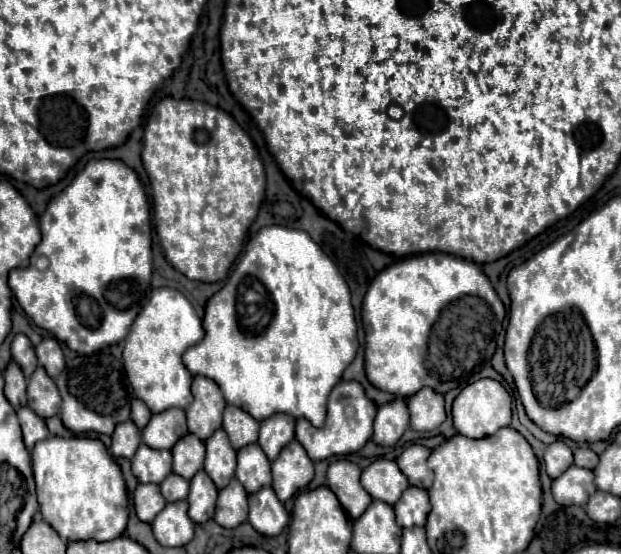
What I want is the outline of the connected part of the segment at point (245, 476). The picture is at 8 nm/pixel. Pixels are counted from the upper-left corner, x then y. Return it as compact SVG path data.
M257 443L241 447L237 451L237 473L235 477L243 483L243 487L251 493L259 487L271 485L271 463L263 449Z

